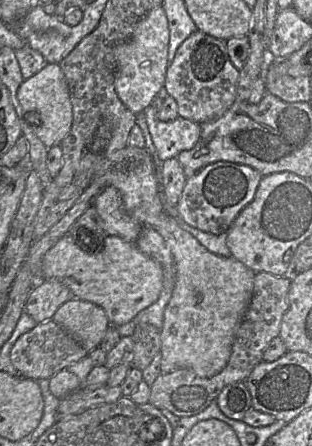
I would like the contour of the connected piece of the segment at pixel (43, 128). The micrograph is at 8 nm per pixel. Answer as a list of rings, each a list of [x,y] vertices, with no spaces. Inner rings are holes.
[[[57,63],[47,64],[41,71],[29,79],[23,80],[17,91],[17,98],[24,113],[39,113],[40,123],[33,127],[33,132],[43,144],[47,148],[60,145],[69,133],[73,121],[68,83],[60,65]]]

